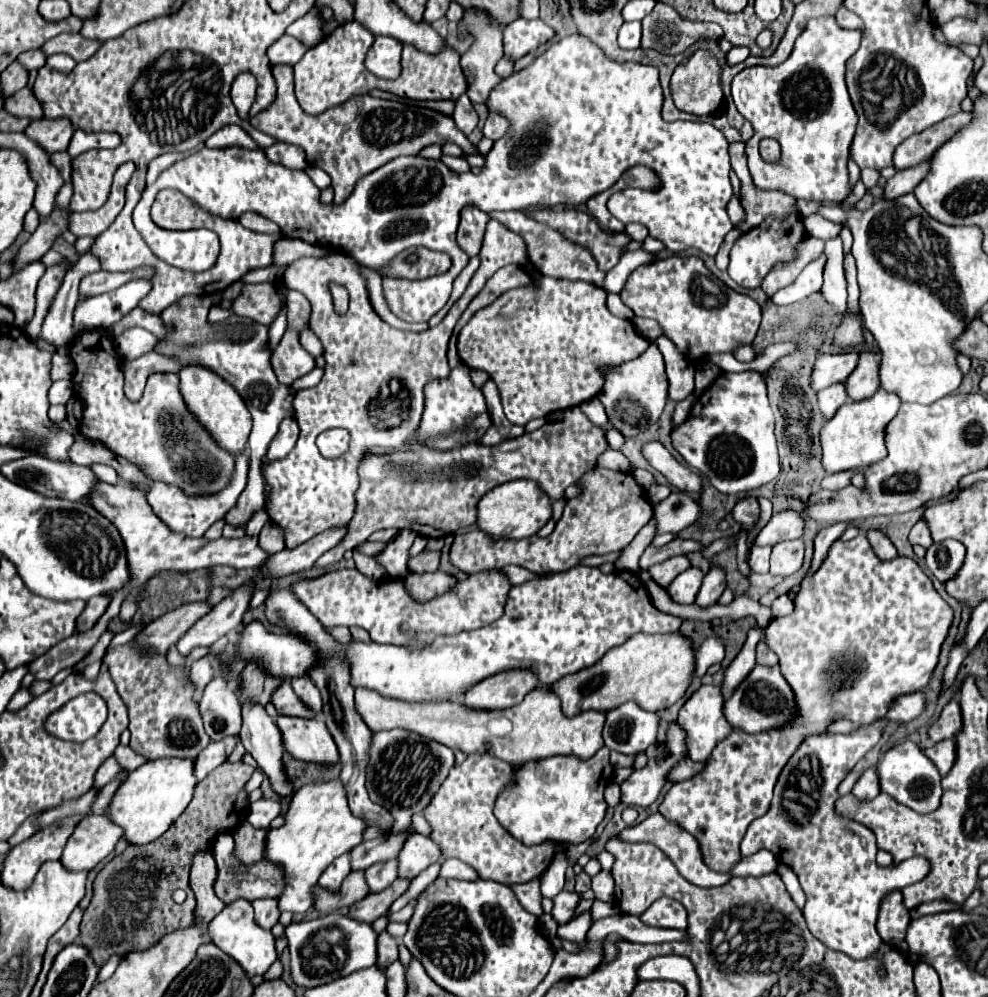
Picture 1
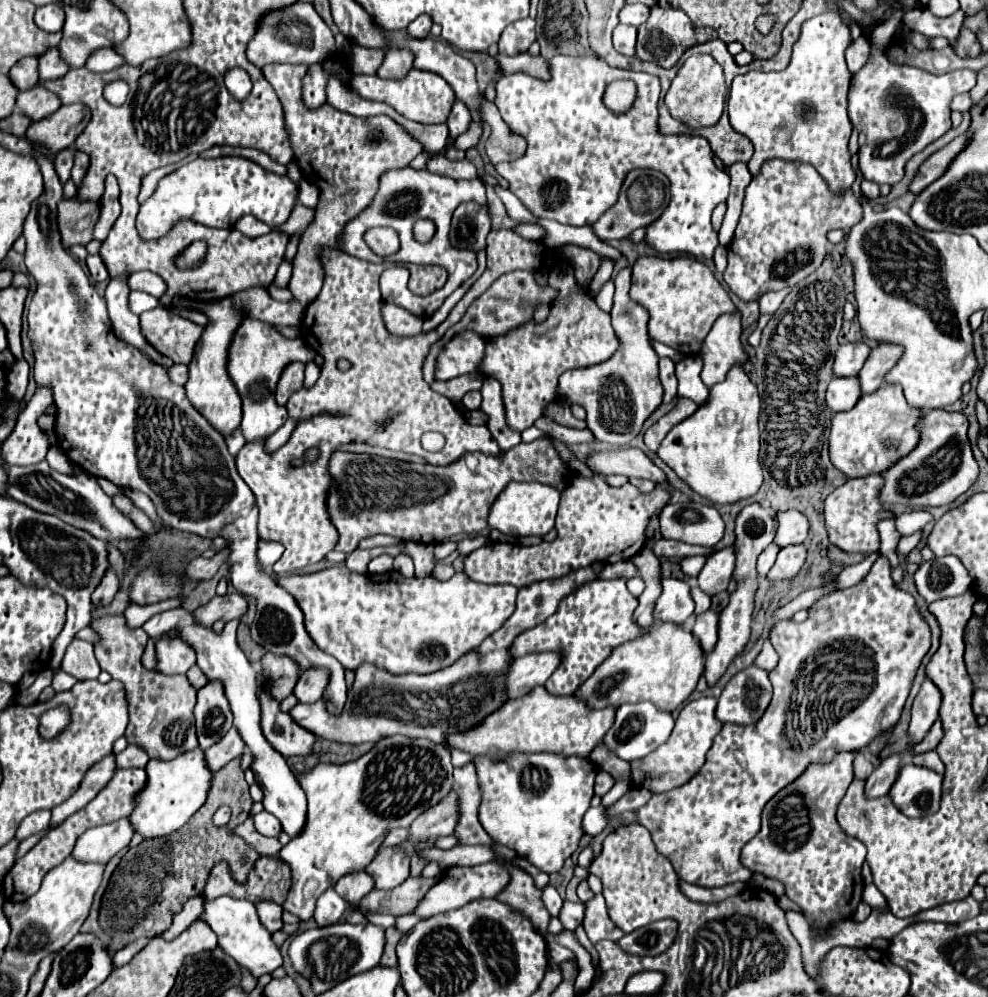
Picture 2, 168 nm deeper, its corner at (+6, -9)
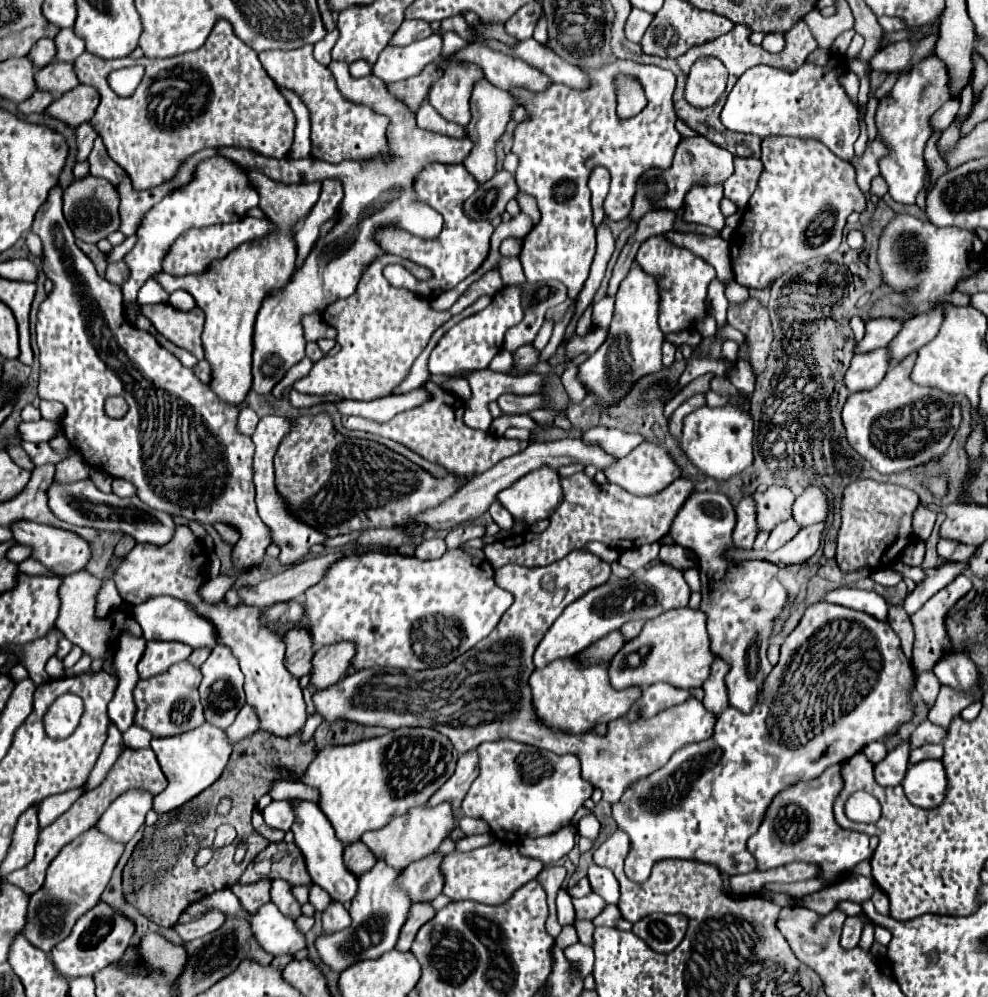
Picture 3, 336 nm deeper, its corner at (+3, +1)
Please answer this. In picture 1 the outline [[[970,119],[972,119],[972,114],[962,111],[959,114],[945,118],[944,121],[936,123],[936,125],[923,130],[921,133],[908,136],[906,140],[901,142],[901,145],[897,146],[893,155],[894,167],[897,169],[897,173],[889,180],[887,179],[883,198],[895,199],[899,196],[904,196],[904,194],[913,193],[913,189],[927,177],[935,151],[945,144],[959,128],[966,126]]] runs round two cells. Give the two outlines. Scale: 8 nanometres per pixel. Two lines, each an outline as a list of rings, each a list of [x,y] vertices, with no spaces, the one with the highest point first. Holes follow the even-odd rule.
[[[959,112],[949,116],[936,125],[923,130],[921,133],[908,136],[906,140],[897,146],[893,155],[894,167],[904,170],[915,166],[917,163],[933,157],[935,151],[945,144],[961,128],[972,119],[970,112]]]
[[[932,157],[917,163],[915,166],[897,170],[892,178],[887,179],[884,187],[884,199],[895,199],[904,194],[913,193],[913,189],[923,182],[930,170]]]

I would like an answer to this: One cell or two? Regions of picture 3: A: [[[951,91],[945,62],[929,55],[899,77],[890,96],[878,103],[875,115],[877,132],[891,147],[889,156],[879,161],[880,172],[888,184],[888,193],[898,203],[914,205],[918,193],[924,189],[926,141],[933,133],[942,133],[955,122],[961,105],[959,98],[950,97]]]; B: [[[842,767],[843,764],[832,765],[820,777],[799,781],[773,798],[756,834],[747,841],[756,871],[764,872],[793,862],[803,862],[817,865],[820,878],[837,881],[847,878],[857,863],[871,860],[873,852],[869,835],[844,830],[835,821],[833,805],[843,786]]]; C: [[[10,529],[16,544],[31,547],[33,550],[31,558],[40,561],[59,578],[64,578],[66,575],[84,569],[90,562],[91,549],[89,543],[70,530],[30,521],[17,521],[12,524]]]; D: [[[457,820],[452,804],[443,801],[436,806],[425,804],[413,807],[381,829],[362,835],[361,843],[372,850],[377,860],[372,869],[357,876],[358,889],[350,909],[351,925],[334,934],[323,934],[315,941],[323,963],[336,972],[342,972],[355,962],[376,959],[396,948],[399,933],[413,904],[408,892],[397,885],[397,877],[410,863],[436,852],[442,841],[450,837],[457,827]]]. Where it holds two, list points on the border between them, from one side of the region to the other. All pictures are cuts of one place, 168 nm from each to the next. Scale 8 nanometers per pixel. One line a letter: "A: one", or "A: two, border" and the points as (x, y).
A: two, border (951, 98), (946, 100), (929, 119), (928, 123), (932, 133)
B: one
C: one
D: two, border (377, 858), (381, 857), (388, 864), (400, 870)

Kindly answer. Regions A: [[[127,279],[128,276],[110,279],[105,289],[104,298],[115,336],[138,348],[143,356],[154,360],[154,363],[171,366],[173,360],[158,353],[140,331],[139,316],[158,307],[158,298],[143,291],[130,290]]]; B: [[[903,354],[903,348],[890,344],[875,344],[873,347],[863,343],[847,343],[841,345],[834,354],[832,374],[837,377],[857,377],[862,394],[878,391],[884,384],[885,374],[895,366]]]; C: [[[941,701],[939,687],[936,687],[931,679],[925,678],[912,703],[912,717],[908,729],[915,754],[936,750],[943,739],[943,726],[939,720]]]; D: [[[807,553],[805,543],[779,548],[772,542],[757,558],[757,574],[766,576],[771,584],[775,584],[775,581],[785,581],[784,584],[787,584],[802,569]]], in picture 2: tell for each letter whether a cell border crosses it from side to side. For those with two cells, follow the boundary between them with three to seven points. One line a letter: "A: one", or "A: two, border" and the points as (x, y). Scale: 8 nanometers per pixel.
A: two, border (130, 290), (127, 296), (127, 307), (138, 316)
B: two, border (872, 347), (864, 362), (856, 376)
C: two, border (938, 718), (923, 738), (911, 745)
D: two, border (780, 548), (774, 563), (766, 572), (766, 576)

